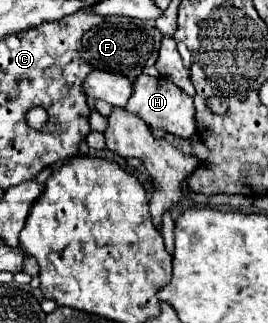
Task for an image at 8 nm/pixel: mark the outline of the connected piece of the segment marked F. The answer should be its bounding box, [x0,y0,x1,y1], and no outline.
[82,16,162,78]

